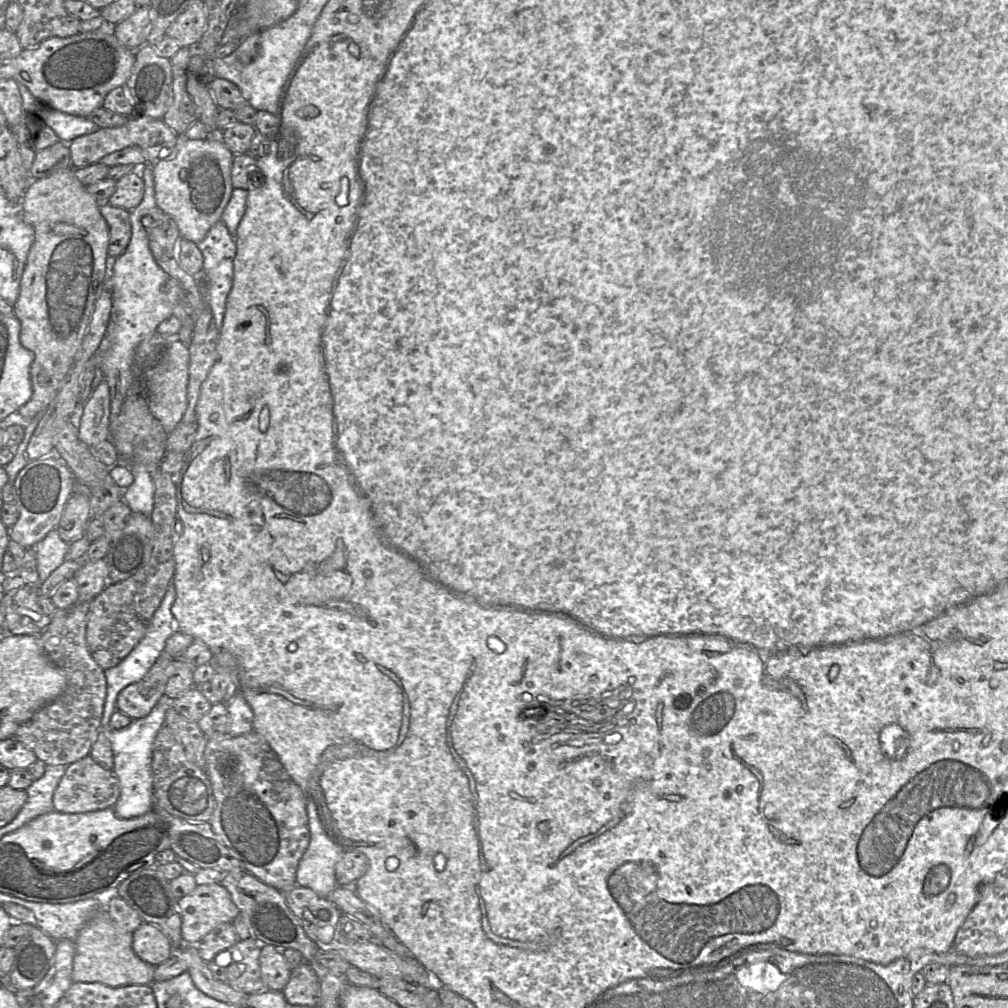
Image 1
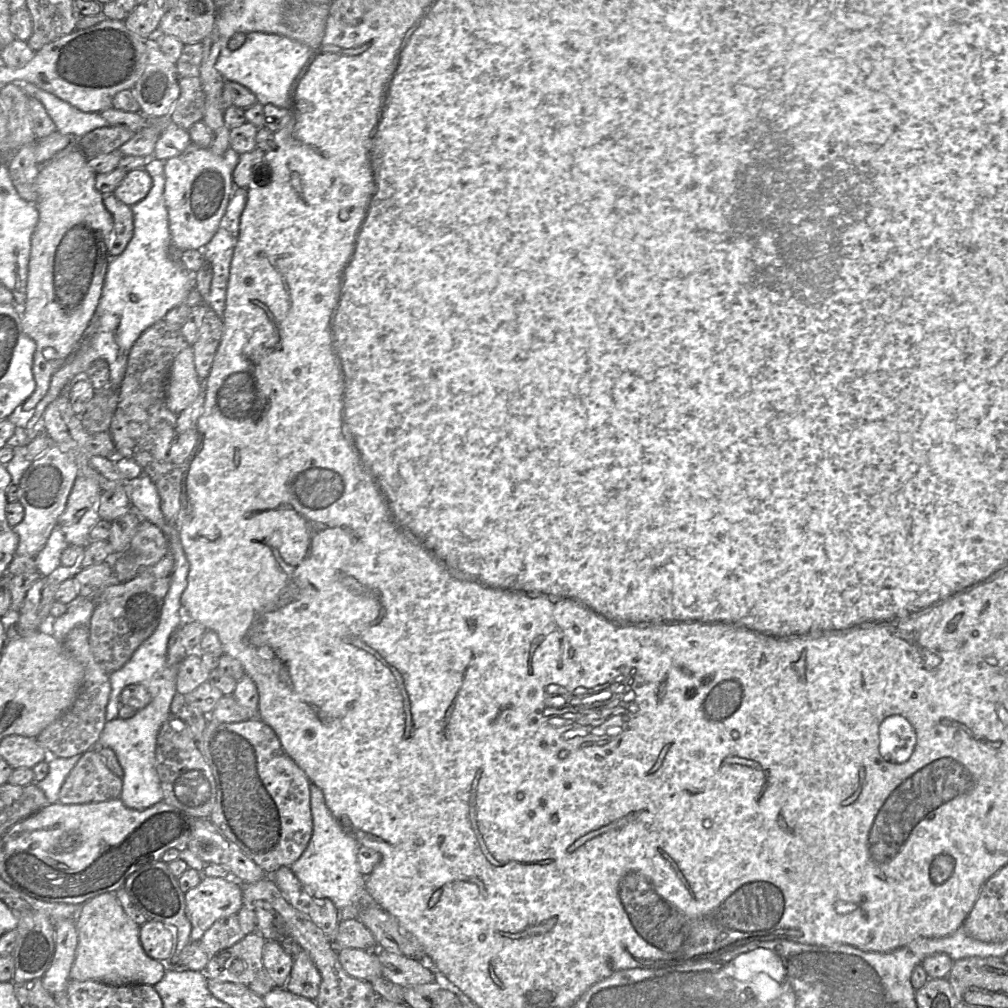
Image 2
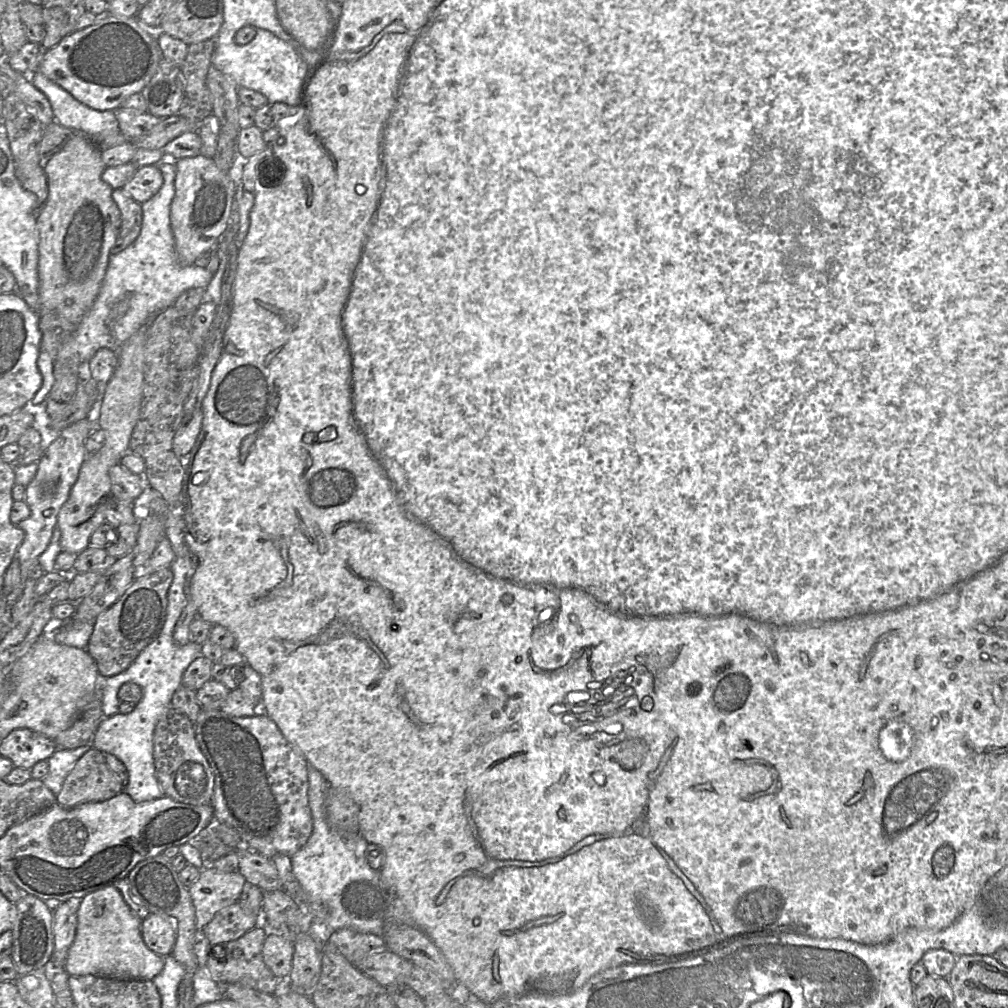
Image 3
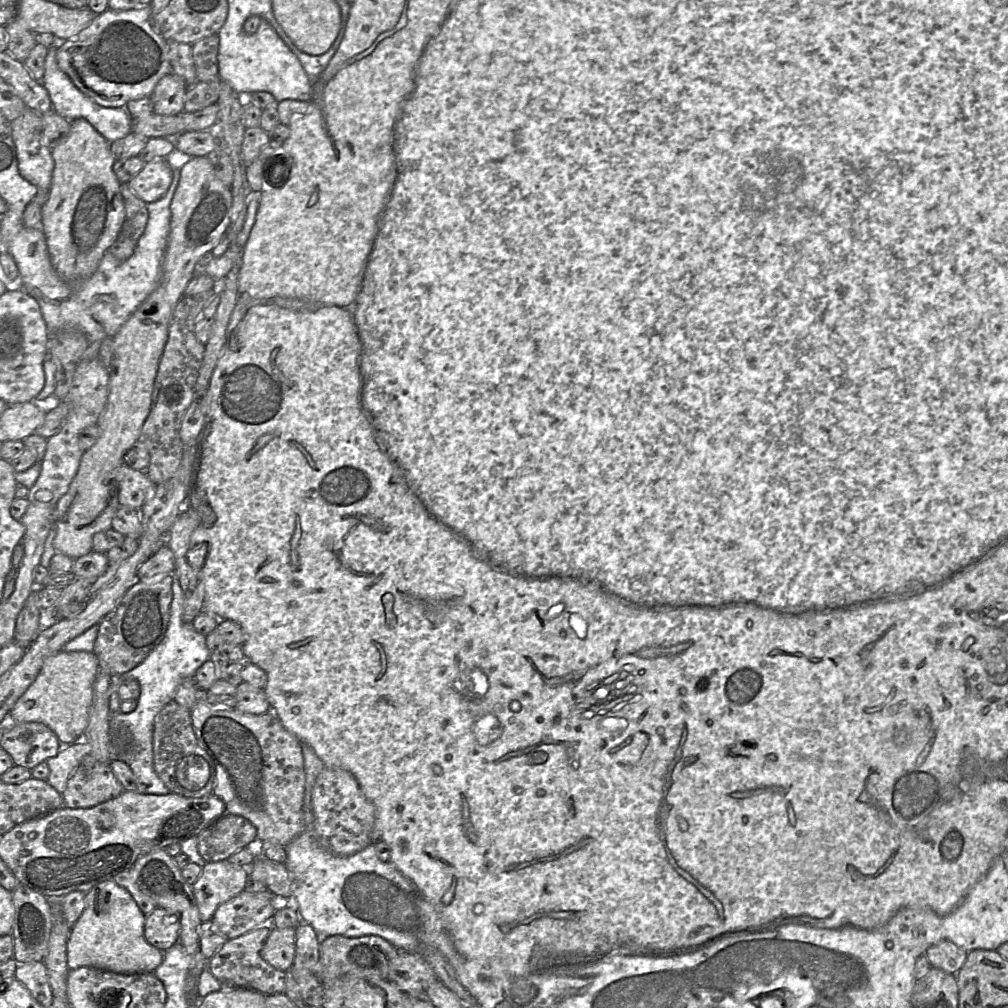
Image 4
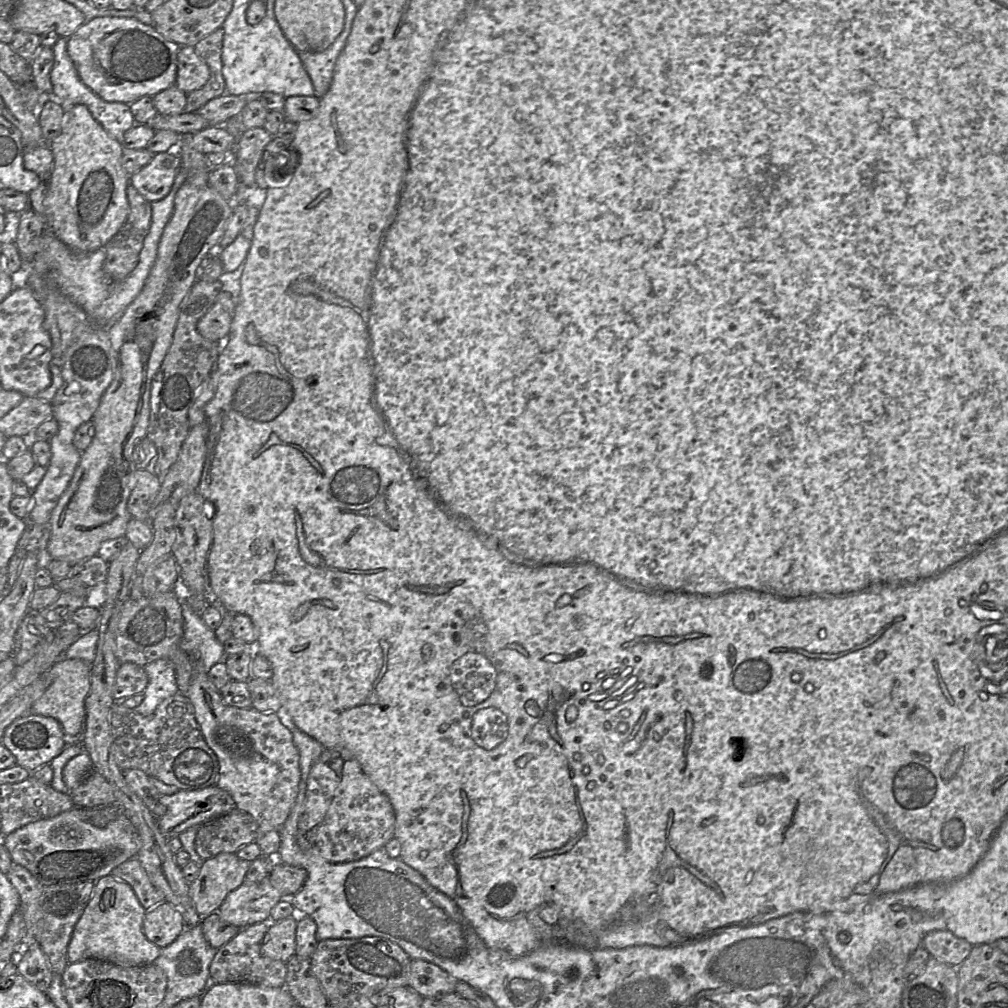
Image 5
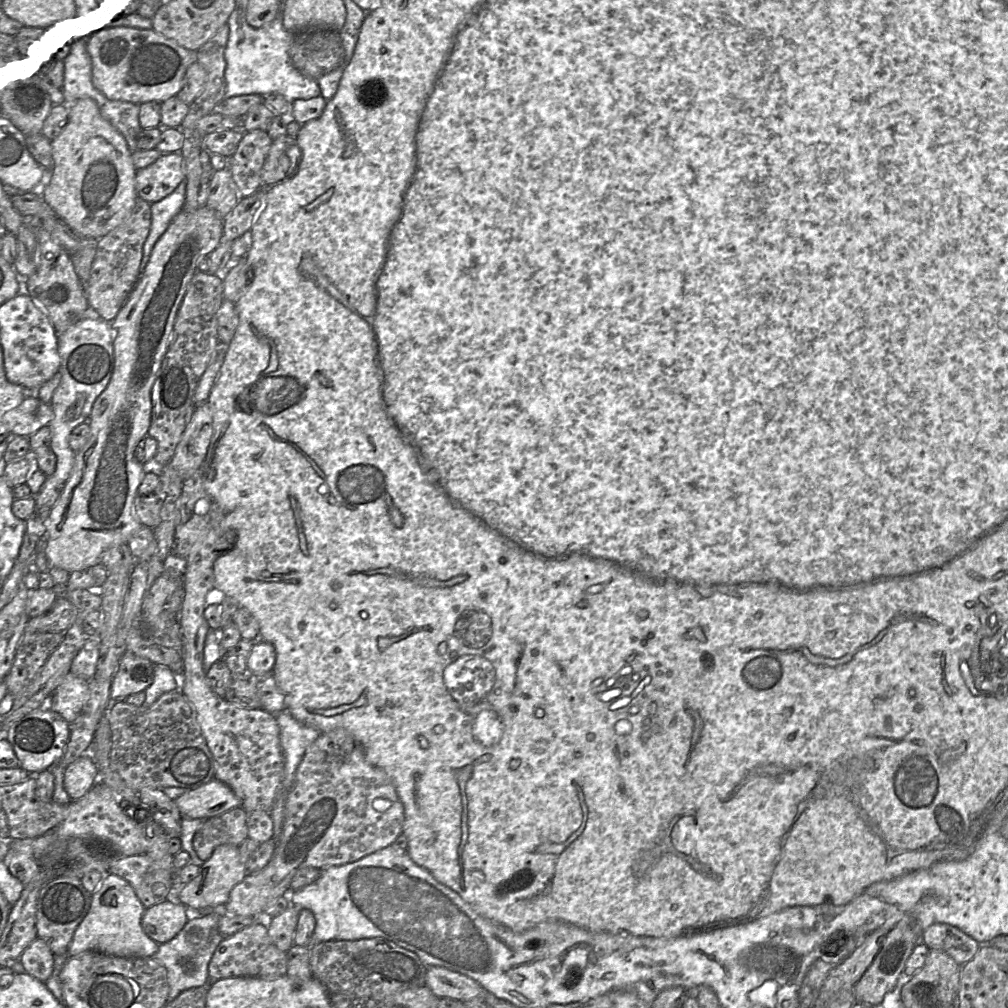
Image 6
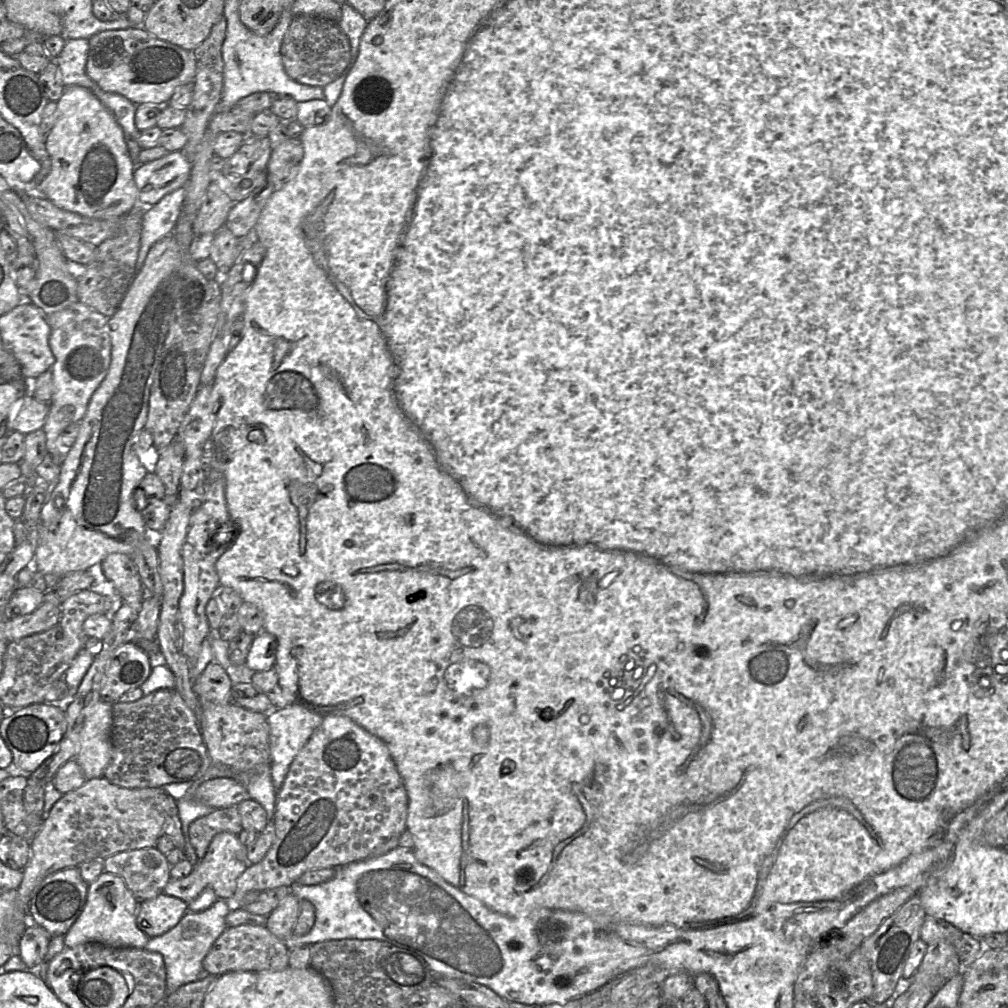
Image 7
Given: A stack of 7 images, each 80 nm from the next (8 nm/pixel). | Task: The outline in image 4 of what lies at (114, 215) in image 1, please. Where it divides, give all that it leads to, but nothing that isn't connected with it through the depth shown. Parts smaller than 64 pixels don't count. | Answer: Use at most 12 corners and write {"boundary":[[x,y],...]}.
{"boundary":[[120,185],[125,219],[108,252],[124,261],[145,230],[148,210]]}

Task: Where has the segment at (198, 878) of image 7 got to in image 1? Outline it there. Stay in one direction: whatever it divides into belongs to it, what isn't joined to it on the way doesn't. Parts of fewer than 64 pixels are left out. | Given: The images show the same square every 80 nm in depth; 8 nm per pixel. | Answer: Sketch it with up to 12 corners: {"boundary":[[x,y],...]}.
{"boundary":[[221,883],[178,900],[183,944],[196,945],[240,913]]}

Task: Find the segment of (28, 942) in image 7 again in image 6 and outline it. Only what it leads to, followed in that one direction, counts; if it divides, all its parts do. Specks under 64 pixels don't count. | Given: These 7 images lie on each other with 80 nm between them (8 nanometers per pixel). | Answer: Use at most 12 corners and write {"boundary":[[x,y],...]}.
{"boundary":[[36,937],[18,958],[22,970],[41,982],[55,956]]}

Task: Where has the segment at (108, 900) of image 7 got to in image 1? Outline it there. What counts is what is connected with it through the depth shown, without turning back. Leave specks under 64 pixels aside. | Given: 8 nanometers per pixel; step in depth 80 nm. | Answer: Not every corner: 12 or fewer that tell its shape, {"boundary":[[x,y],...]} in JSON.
{"boundary":[[107,907],[75,939],[73,982],[151,985]]}

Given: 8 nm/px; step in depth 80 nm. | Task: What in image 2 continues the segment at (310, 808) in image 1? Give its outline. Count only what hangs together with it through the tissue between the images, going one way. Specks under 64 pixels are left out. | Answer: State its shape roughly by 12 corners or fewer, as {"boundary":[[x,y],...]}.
{"boundary":[[310,787],[312,835],[291,866],[340,921],[376,905],[361,845]]}

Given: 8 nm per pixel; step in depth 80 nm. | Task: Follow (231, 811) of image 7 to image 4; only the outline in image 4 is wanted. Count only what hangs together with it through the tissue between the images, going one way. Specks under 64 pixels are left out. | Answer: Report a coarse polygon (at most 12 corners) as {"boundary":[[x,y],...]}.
{"boundary":[[224,814],[197,835],[206,862],[257,839],[246,818]]}

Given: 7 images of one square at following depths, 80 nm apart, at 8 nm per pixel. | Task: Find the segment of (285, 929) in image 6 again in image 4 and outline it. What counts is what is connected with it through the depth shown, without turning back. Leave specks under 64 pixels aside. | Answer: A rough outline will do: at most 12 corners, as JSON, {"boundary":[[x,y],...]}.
{"boundary":[[273,928],[261,957],[286,972],[293,964],[296,928]]}

